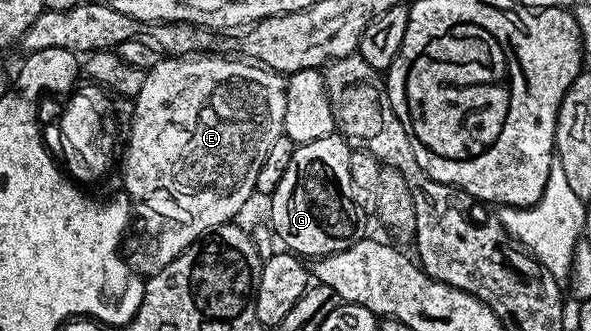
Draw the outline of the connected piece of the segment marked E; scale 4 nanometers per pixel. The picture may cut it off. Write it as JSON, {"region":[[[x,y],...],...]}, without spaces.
{"region":[[[222,55],[167,56],[160,59],[146,70],[144,87],[140,87],[138,96],[133,98],[134,118],[130,121],[130,134],[126,137],[126,154],[122,157],[122,185],[126,188],[123,190],[125,196],[130,198],[133,212],[137,216],[139,213],[146,220],[146,229],[151,233],[151,237],[146,241],[146,249],[150,253],[138,251],[130,257],[133,266],[143,274],[158,272],[168,263],[172,263],[172,259],[179,257],[198,238],[206,236],[220,225],[233,222],[237,218],[234,216],[249,203],[250,196],[255,196],[256,175],[260,175],[260,163],[264,163],[264,155],[268,155],[272,143],[276,143],[276,139],[283,136],[287,78],[281,73],[246,59],[233,61],[230,57],[218,56]]]}

